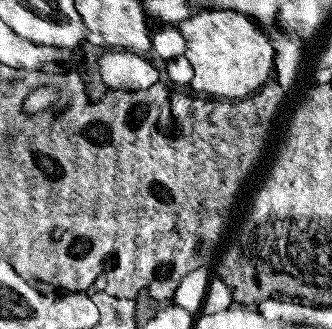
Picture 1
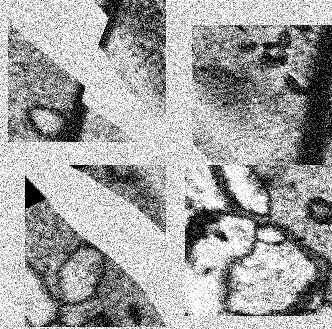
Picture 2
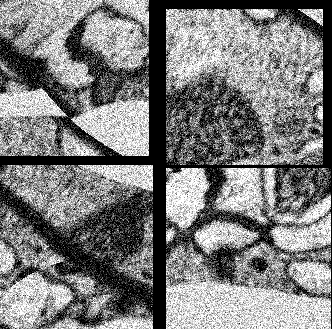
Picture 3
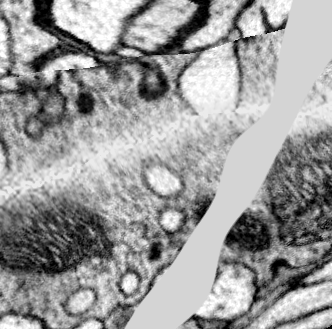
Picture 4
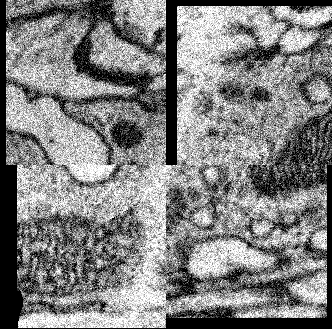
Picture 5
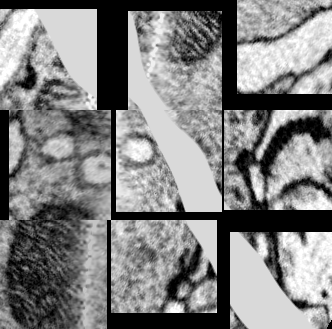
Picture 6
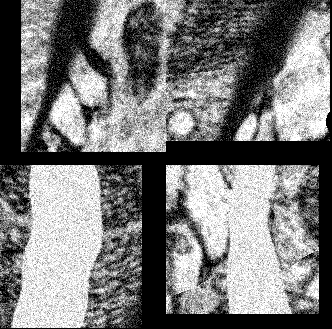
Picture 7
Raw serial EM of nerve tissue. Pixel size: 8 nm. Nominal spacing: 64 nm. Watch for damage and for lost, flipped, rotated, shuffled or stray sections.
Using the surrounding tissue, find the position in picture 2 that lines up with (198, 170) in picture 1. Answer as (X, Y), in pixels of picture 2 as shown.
(21, 43)

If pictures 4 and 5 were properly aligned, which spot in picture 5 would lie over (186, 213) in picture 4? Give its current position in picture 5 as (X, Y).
(175, 195)

